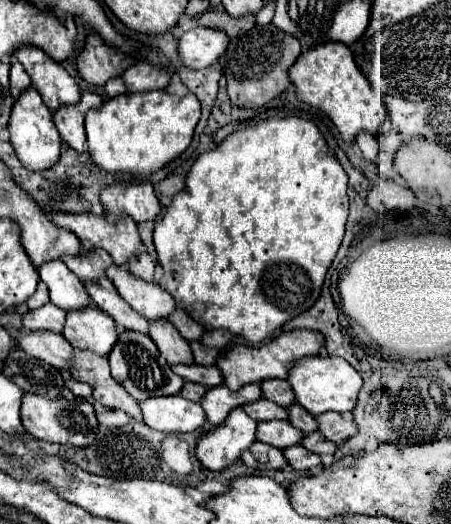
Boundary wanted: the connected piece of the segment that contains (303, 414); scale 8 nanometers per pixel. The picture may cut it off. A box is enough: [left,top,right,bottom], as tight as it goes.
[289,403,317,435]

